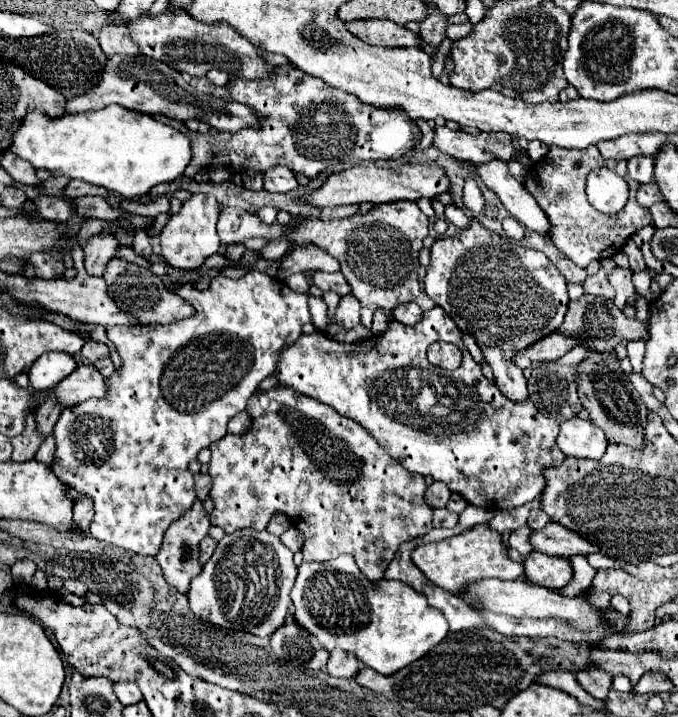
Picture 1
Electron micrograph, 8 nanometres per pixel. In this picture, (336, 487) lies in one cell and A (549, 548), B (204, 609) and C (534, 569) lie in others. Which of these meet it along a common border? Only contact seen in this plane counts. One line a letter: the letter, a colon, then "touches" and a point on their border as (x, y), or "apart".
A: apart
B: touches (246, 527)
C: apart

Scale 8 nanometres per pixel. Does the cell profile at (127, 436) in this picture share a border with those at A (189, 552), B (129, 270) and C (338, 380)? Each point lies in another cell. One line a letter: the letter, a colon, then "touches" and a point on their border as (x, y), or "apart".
A: touches (170, 524)
B: touches (173, 318)
C: touches (282, 352)

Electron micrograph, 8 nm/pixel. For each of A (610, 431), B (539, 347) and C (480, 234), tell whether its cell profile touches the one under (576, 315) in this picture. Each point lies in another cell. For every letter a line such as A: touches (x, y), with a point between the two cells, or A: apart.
A: touches (604, 351)
B: touches (568, 335)
C: touches (564, 316)

